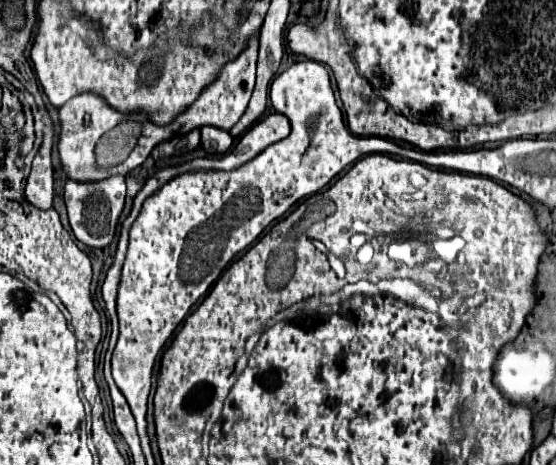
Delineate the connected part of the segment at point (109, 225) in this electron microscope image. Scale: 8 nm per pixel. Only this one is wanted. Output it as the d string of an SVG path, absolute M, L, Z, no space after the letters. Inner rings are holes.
M123 175L109 177L109 179L99 181L99 183L67 181L67 185L65 185L65 205L67 205L71 229L73 229L75 237L81 243L85 243L87 247L101 249L113 241L117 221L119 221L119 215L123 211L123 203L125 203L125 177ZM93 197L101 197L101 201L99 203L87 203ZM89 207L97 207L97 209L91 211Z

